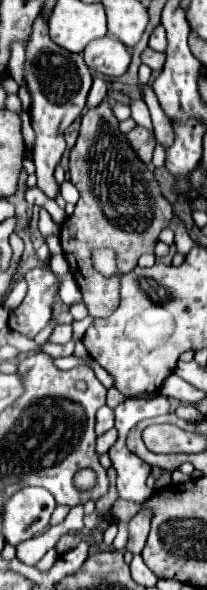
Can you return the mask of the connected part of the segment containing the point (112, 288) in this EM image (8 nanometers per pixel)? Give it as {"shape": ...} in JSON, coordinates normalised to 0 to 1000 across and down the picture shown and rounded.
{"shape":[[[502,168],[464,185],[425,185],[396,195],[386,229],[377,229],[367,246],[338,256],[338,303],[377,317],[386,337],[367,344],[357,361],[338,368],[319,368],[319,375],[300,378],[290,412],[300,412],[300,422],[309,422],[309,436],[338,449],[338,459],[357,466],[386,493],[396,493],[396,507],[406,507],[435,534],[444,537],[531,537],[570,520],[570,510],[580,510],[570,490],[580,486],[570,486],[560,473],[502,473],[493,466],[464,466],[464,459],[444,459],[444,442],[435,442],[444,422],[464,422],[464,419],[551,422],[560,432],[570,432],[570,456],[580,459],[638,459],[686,429],[744,425],[744,415],[763,408],[773,392],[841,368],[831,347],[783,331],[783,320],[754,307],[734,280],[686,276],[686,269],[628,249],[609,229],[570,219],[570,202],[551,198],[551,192],[531,185],[522,168]]]}

